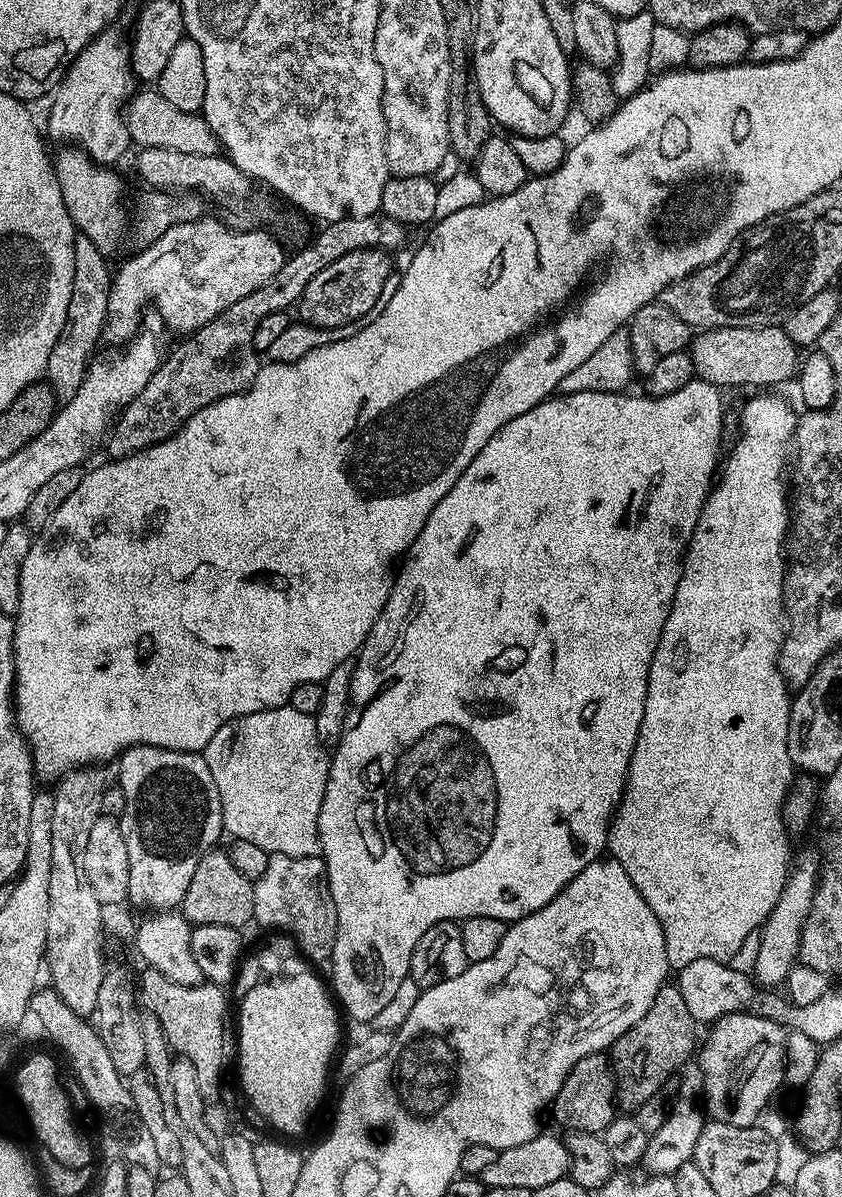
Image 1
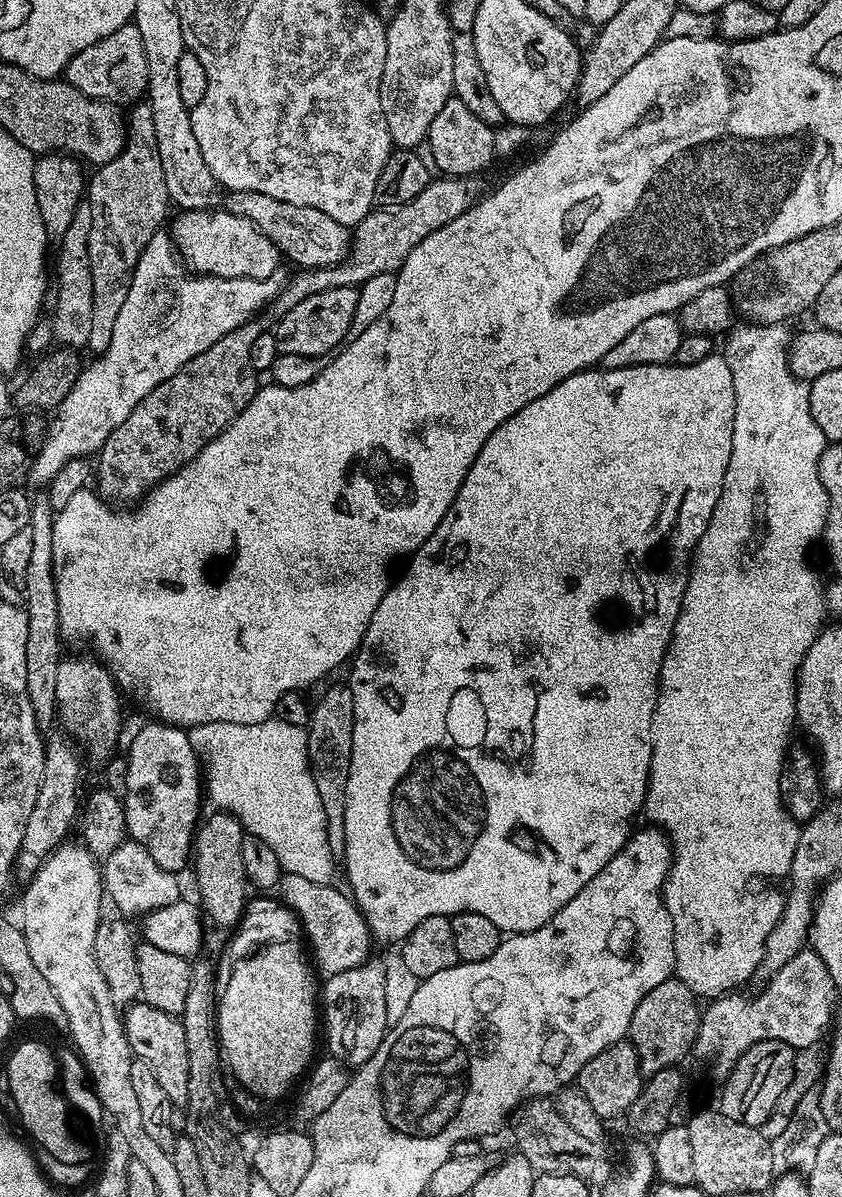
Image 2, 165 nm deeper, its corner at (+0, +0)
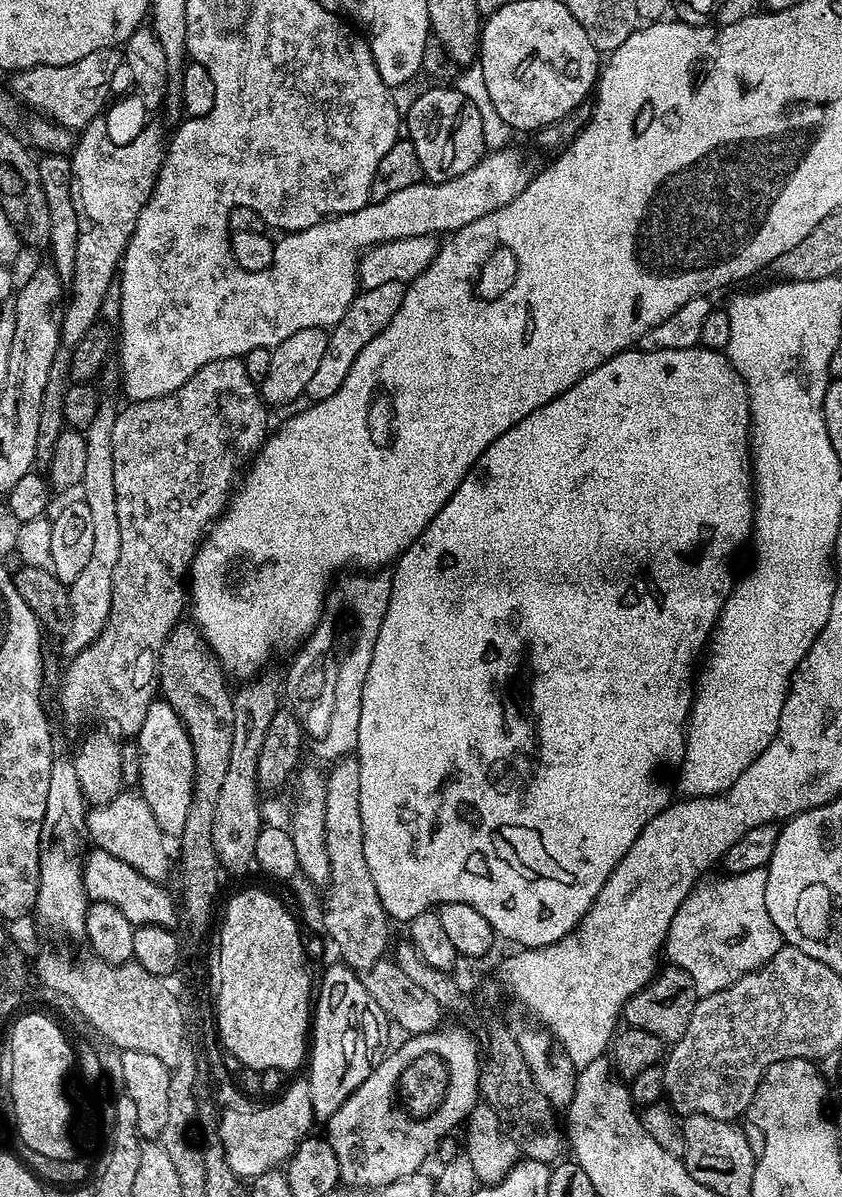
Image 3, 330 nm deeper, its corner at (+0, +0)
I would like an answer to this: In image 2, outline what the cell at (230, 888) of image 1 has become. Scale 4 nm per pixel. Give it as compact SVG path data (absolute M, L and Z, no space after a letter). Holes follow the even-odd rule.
M212 810L207 816L208 813L203 817L194 837L196 888L200 891L198 904L209 921L212 919L218 927L232 930L239 925L250 899L246 866L242 866L242 838L246 833L238 818L228 812Z

